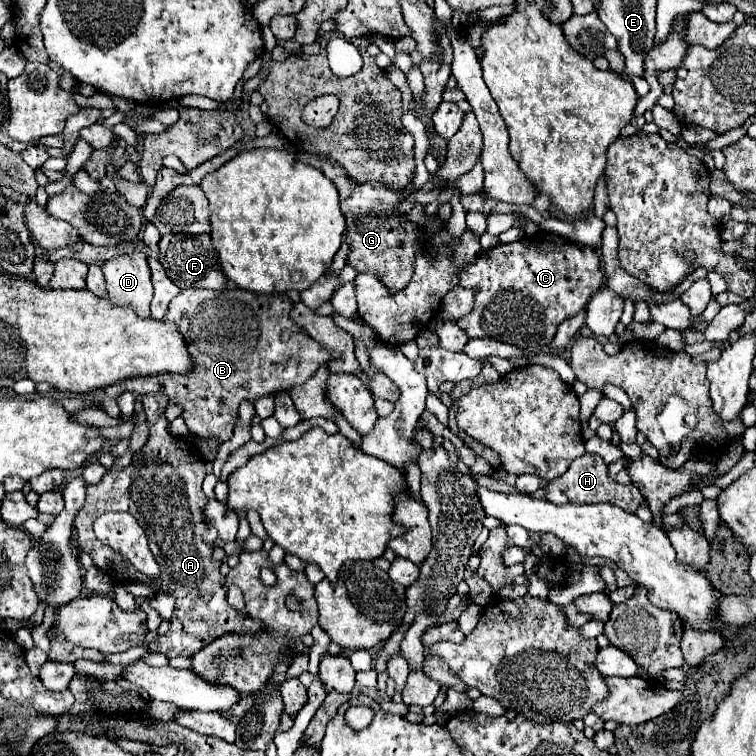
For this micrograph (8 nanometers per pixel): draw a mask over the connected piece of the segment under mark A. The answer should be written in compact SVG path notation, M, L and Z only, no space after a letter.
M146 395L140 399L144 403L150 437L146 445L132 455L132 463L124 471L106 471L100 483L86 487L86 503L74 519L76 539L80 549L112 579L142 583L142 575L128 567L116 551L104 547L92 531L94 519L106 511L126 511L136 517L150 539L150 551L154 557L160 557L162 563L162 583L158 583L158 591L176 599L168 633L156 637L148 647L150 651L164 653L168 659L178 655L192 657L222 633L250 633L262 625L248 619L244 611L236 611L228 605L224 577L218 571L220 563L212 559L212 549L202 541L206 531L202 507L208 501L202 493L202 481L206 475L204 459L200 459L200 453L194 451L190 443L168 433L168 421L164 419L168 399L162 395Z

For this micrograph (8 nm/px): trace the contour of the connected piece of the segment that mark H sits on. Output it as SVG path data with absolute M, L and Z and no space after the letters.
M584 453L582 457L574 459L572 467L560 479L550 481L544 487L544 491L546 491L546 499L554 505L566 505L566 503L596 504L608 501L612 505L622 507L628 513L636 513L636 509L644 503L640 489L636 485L622 485L616 479L612 479L608 475L608 465L604 463L604 459L600 455L594 455L594 453Z

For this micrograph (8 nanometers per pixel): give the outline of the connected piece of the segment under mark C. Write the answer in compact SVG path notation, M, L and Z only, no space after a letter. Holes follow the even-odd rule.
M546 231L536 233L534 239L500 243L484 251L458 277L464 289L474 291L474 309L456 325L472 339L490 337L532 353L546 351L558 325L578 315L604 281L600 259L592 247L580 247ZM504 295L514 295L514 299ZM516 297L522 297L522 301L516 301Z

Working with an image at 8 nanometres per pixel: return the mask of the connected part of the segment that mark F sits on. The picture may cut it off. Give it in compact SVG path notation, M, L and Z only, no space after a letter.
M170 233L164 235L158 243L160 263L166 269L166 275L180 287L200 287L200 289L224 289L226 277L220 271L216 253L210 243L210 235L188 235L188 233Z

